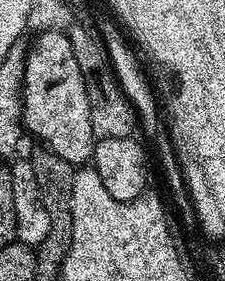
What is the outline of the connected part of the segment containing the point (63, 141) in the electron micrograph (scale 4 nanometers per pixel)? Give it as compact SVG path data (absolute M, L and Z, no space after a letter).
M39 31L34 37L23 70L22 127L42 140L50 154L75 166L85 165L91 159L96 137L80 62L76 62L72 42L65 31Z

